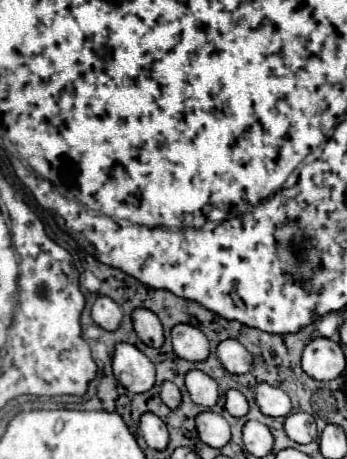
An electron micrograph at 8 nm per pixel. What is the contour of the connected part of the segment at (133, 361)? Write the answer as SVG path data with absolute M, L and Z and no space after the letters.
M117 344L113 354L113 374L121 386L133 394L141 394L155 384L153 362L131 344Z

